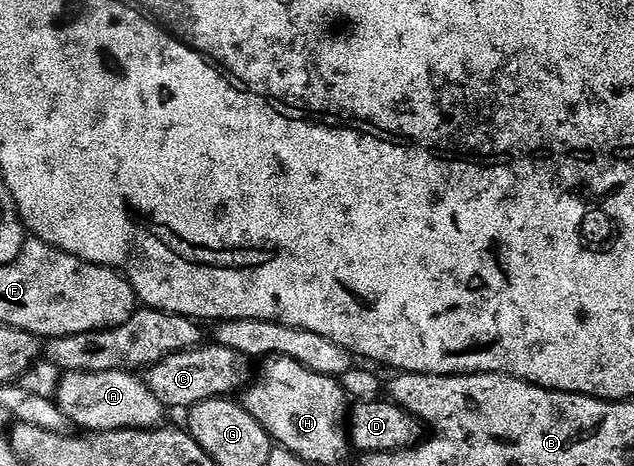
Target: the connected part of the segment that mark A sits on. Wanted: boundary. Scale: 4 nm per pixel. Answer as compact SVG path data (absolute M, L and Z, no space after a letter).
M132 371L67 372L59 382L56 397L59 410L67 414L74 429L114 432L128 428L159 428L166 423L167 409L151 394L144 379Z

